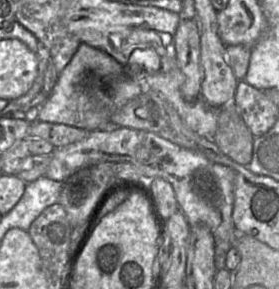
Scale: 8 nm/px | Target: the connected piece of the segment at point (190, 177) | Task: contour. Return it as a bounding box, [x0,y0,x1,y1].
[45,127,237,247]

